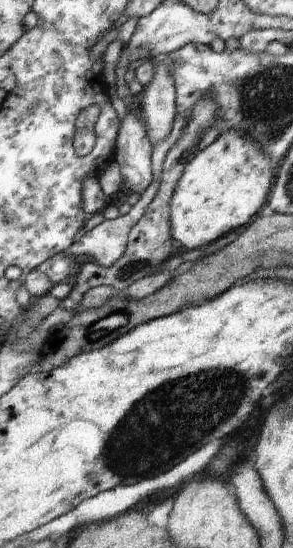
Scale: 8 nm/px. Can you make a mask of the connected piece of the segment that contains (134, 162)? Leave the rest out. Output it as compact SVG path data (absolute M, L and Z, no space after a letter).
M133 99L133 103L123 116L117 139L115 162L120 166L124 177L125 190L128 193L143 194L153 183L152 142L146 124L141 123L141 119L135 113L131 113L138 103L138 100Z

